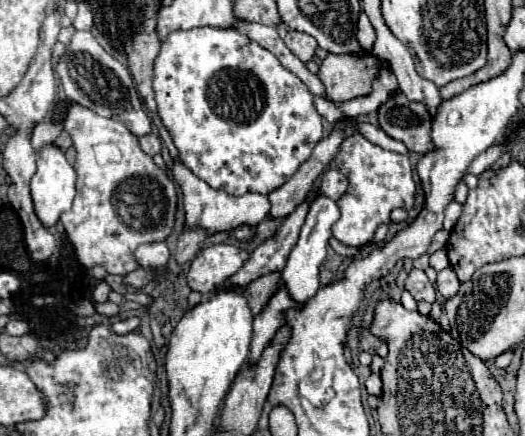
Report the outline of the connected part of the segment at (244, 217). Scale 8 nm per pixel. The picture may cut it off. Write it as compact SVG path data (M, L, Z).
M174 161L170 167L174 181L180 185L184 193L184 209L186 209L186 221L198 221L198 225L206 225L206 229L226 231L234 229L234 225L242 225L246 221L248 225L258 225L268 213L270 213L270 201L266 195L260 193L246 193L246 195L230 195L220 189L212 189L206 181L196 177L188 167L184 167L180 161Z

